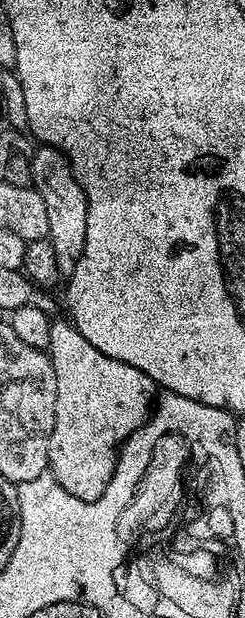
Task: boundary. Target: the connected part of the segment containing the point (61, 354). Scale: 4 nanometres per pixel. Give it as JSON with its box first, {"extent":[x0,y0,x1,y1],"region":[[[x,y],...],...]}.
{"extent":[47,318,155,501],"region":[[[54,318],[50,325],[50,343],[47,348],[49,359],[54,365],[57,392],[55,393],[54,427],[50,431],[48,470],[73,499],[95,501],[103,497],[117,464],[119,448],[129,436],[135,434],[155,406],[155,384],[147,373],[99,353],[83,333],[74,327],[68,318]]]}

